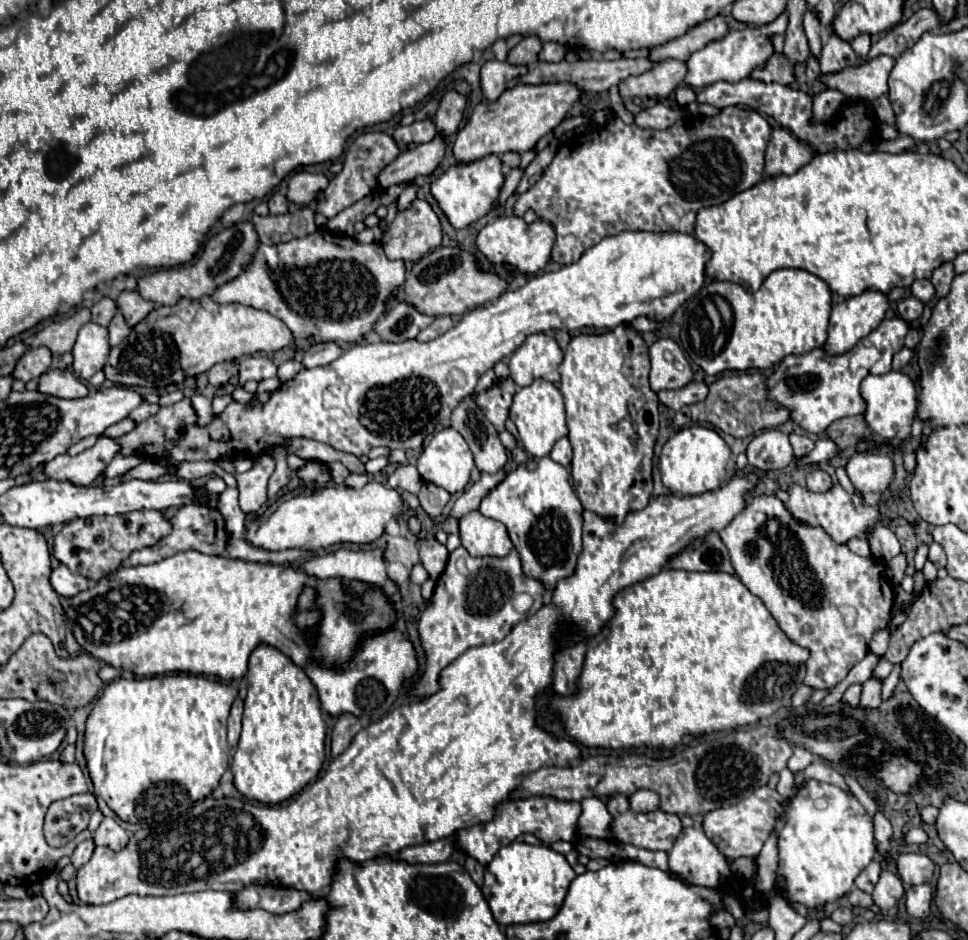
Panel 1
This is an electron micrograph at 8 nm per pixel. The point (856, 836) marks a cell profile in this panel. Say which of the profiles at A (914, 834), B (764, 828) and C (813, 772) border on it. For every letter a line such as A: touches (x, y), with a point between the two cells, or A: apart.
A: apart
B: touches (781, 816)
C: touches (825, 782)

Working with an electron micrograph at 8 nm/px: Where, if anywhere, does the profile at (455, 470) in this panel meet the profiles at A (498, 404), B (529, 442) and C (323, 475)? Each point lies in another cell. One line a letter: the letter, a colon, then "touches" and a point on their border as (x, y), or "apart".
A: apart
B: apart
C: apart

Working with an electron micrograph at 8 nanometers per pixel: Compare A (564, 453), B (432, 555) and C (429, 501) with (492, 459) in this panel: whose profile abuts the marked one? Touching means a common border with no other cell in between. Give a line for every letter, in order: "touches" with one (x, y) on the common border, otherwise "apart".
A: apart
B: apart
C: apart

